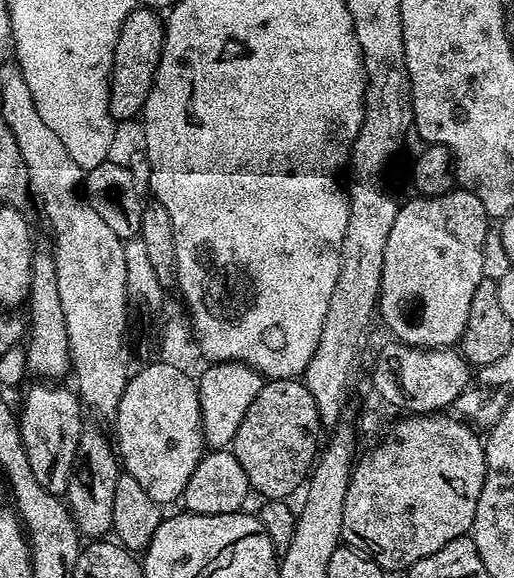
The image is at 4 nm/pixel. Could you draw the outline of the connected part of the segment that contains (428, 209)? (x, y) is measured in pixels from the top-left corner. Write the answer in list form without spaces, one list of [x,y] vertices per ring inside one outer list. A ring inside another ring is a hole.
[[[454,188],[448,194],[440,194],[434,198],[413,196],[409,203],[402,205],[395,216],[395,224],[391,224],[391,236],[387,236],[387,248],[383,252],[383,272],[381,273],[381,292],[379,295],[379,318],[385,321],[396,341],[407,346],[420,346],[422,350],[440,350],[458,345],[467,328],[467,316],[471,312],[471,300],[475,300],[475,292],[483,278],[483,240],[487,240],[491,229],[491,219],[486,214],[483,204],[471,192]]]

